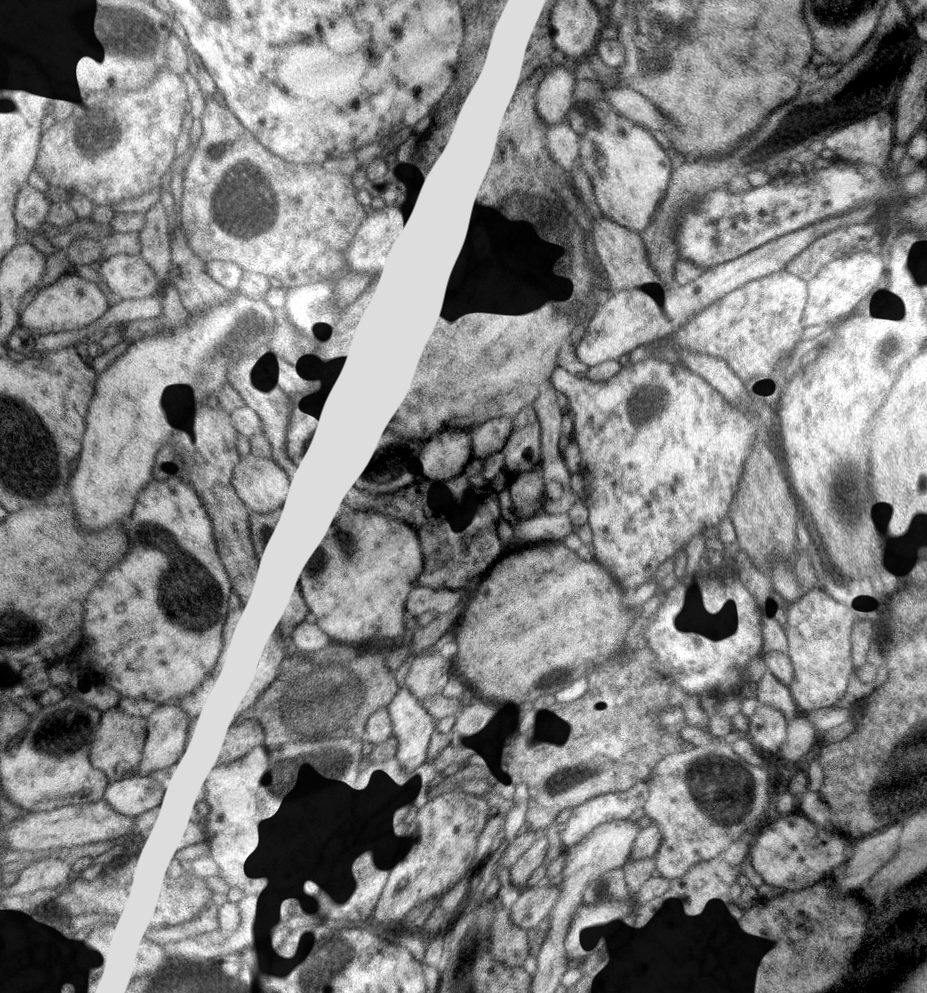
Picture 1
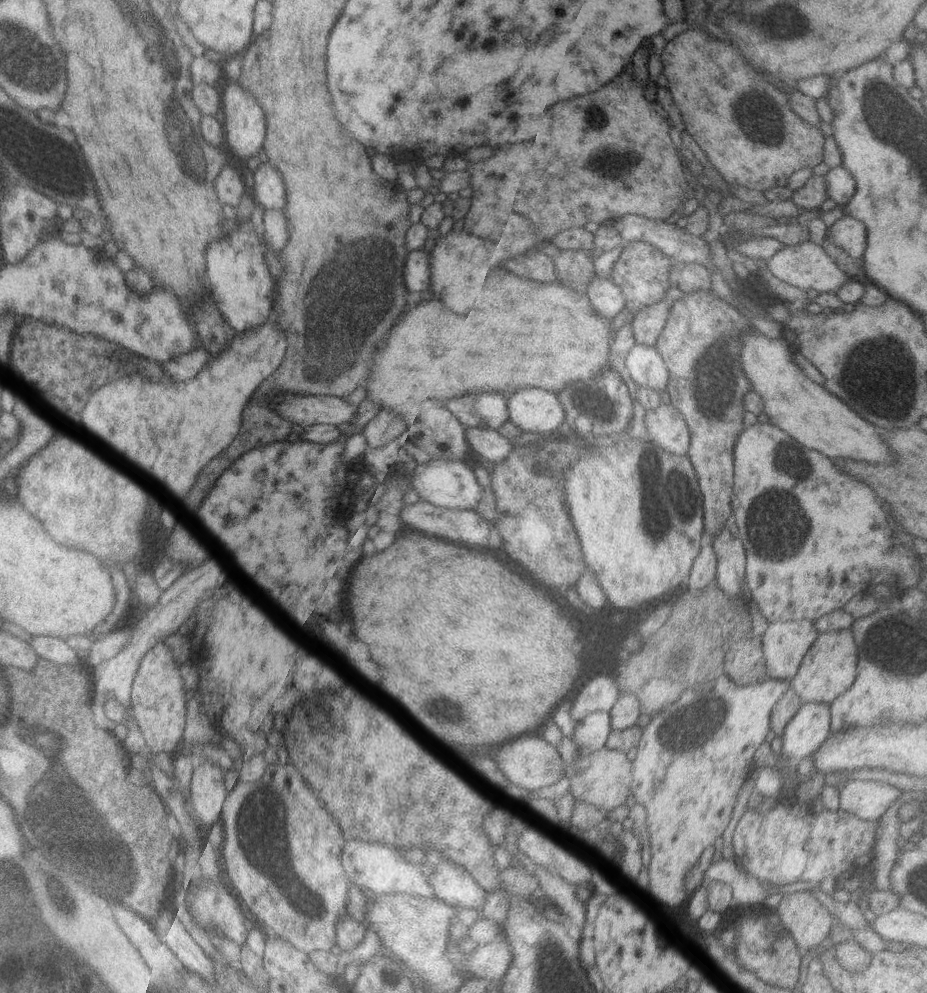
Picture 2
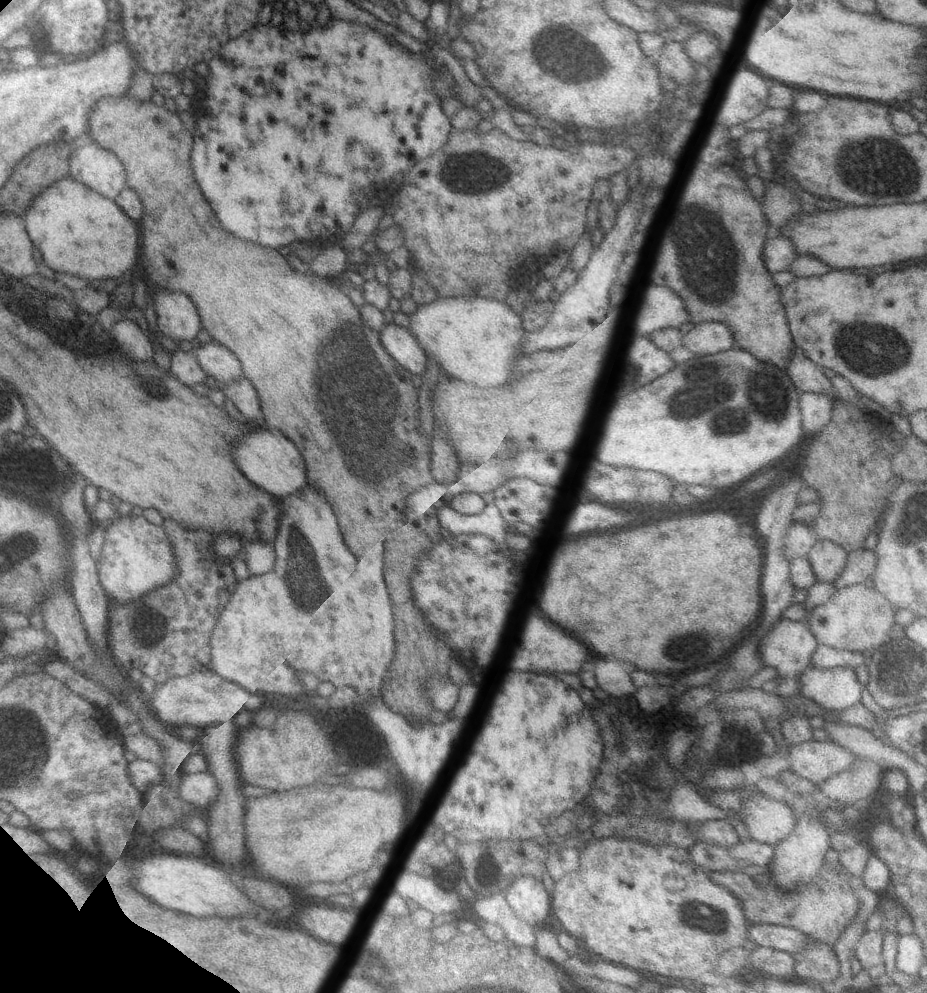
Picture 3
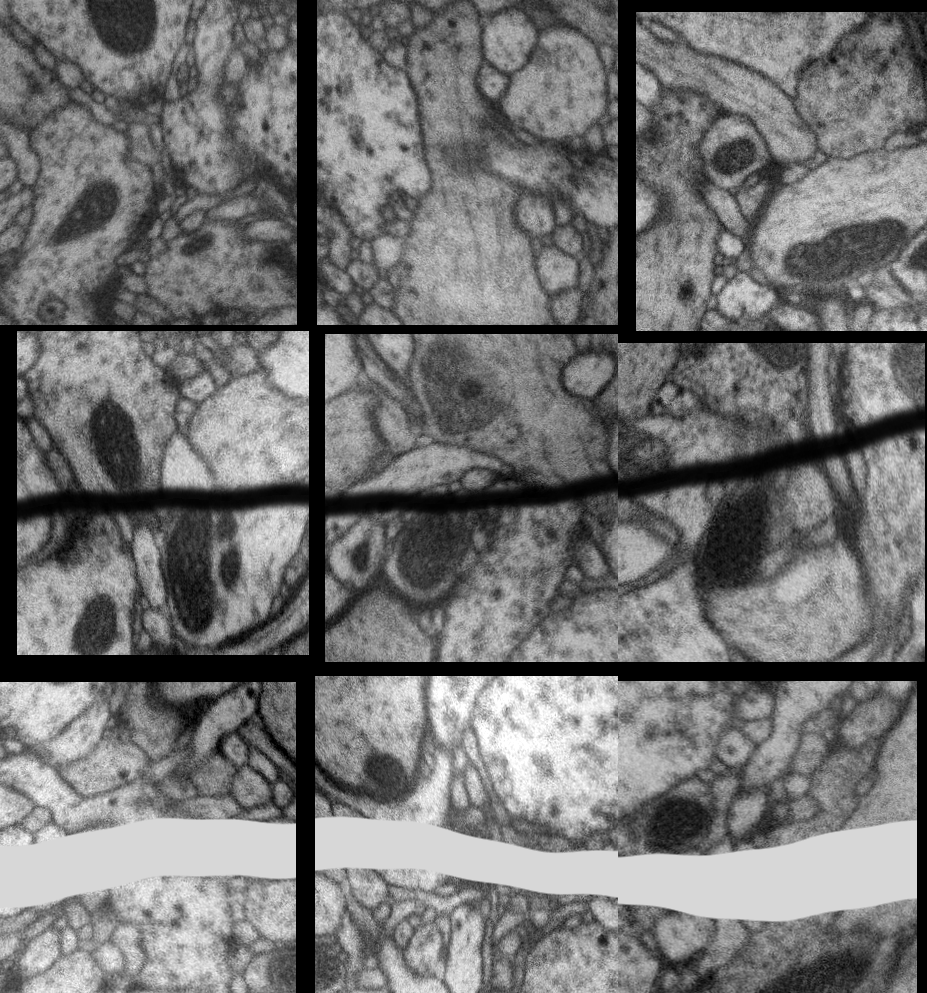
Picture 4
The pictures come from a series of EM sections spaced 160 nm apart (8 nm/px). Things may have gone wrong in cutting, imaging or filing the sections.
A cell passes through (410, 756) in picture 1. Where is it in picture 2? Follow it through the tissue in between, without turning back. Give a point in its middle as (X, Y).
(593, 733)

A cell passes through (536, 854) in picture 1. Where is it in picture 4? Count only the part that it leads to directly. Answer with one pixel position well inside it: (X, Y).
(463, 973)

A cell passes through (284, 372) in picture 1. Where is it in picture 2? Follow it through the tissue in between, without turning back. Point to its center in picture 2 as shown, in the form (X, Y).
(606, 298)

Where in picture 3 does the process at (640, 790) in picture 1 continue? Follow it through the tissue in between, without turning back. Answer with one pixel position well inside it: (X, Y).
(710, 857)

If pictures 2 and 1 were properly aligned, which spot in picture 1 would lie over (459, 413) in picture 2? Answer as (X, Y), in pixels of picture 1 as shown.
(502, 437)

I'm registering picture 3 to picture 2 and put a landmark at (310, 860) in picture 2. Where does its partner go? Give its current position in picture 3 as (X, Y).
(662, 884)

